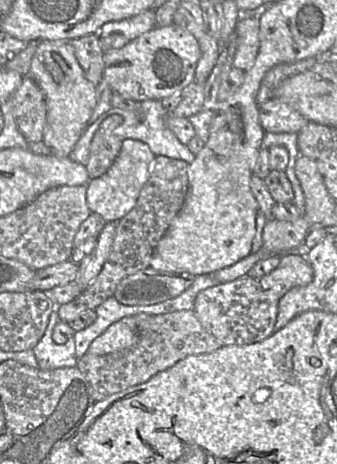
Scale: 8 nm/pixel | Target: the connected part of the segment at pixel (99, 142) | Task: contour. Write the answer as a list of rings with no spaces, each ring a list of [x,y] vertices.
[[[111,115],[102,122],[95,133],[90,144],[89,158],[85,165],[90,179],[106,173],[118,156],[125,139],[113,135],[112,130],[121,123],[121,120],[122,117],[119,115]]]

